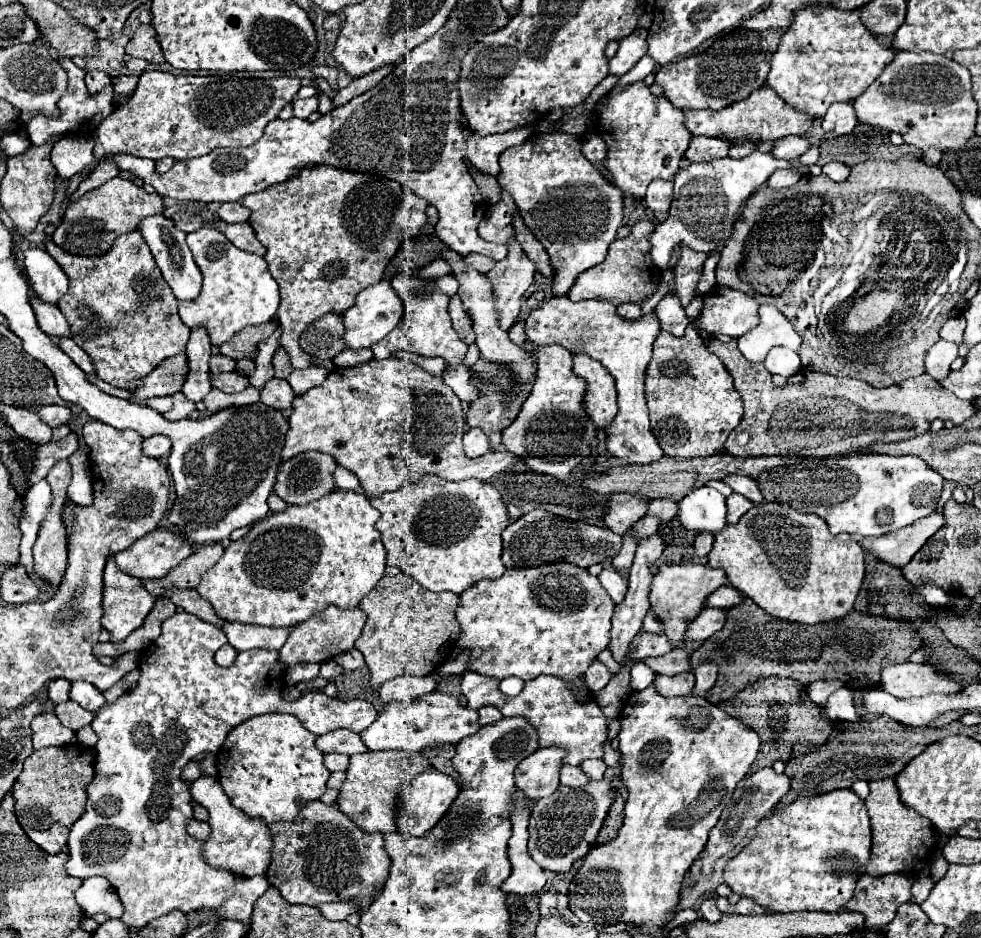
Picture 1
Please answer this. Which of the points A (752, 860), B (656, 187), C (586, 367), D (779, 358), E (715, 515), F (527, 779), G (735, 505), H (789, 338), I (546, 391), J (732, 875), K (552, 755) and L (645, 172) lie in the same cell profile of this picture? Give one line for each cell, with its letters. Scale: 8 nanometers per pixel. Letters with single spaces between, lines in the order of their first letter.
A J
B
C
D
E
F K
G
H
I
L

